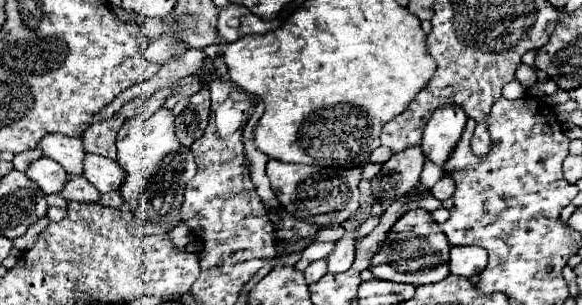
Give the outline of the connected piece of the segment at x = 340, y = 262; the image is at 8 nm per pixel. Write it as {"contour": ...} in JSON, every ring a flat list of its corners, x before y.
{"contour":[[339,239,335,243,335,249,325,257,329,273,347,271,353,265,353,257,355,257,355,241,353,239]]}

